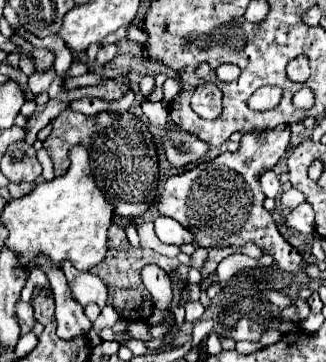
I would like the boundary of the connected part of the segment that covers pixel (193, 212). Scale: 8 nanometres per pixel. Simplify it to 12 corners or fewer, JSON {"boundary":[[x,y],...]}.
{"boundary":[[287,129],[245,133],[235,153],[167,179],[159,213],[199,247],[257,243],[281,271],[303,257],[259,185]]}

